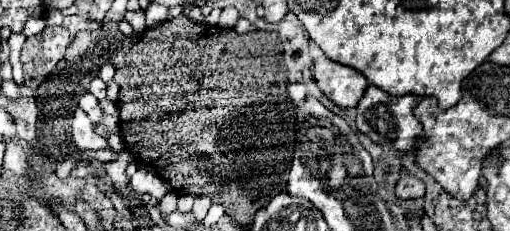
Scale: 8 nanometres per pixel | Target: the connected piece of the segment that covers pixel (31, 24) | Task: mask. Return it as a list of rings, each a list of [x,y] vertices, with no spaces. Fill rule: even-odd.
[[[29,17],[29,19],[25,21],[23,33],[25,33],[27,37],[31,37],[31,35],[35,35],[35,33],[41,33],[43,29],[45,29],[45,21],[43,21],[41,17]]]

